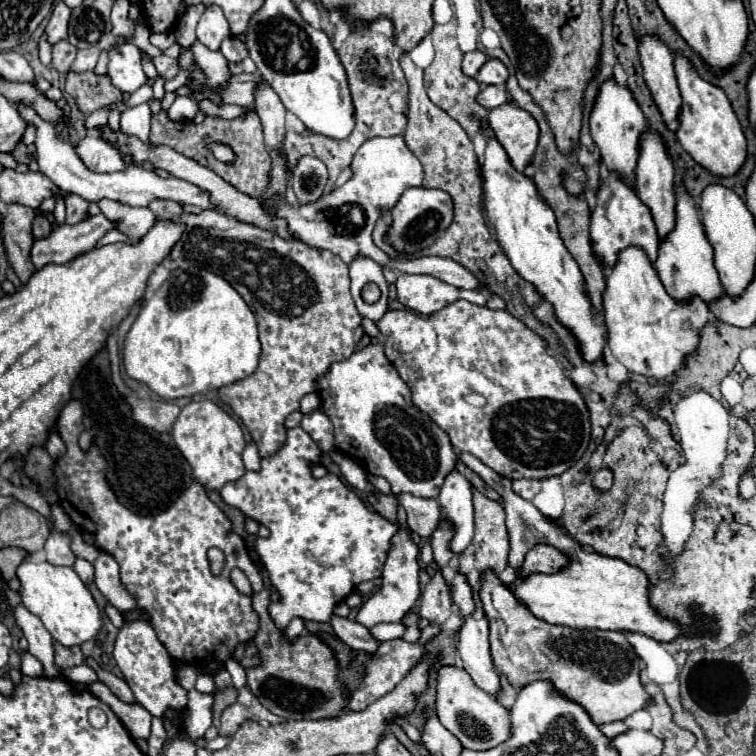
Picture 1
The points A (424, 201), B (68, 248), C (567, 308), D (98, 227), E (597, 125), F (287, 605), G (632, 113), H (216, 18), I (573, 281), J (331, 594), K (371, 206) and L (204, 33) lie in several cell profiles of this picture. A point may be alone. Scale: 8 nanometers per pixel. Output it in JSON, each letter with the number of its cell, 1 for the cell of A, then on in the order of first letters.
{"A":1,"B":2,"C":3,"D":2,"E":4,"F":5,"G":4,"H":6,"I":3,"J":5,"K":7,"L":6}

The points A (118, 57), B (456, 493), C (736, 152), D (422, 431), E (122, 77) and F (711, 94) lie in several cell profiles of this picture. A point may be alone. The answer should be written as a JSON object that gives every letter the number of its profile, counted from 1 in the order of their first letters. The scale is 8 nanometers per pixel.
{"A":1,"B":2,"C":3,"D":4,"E":1,"F":3}

